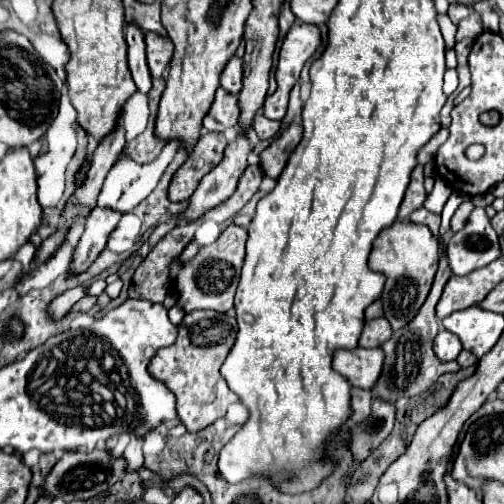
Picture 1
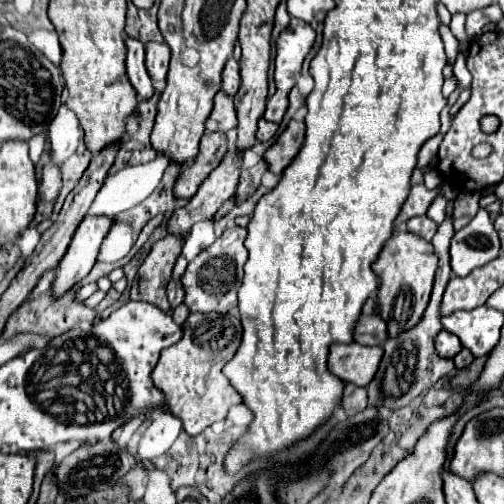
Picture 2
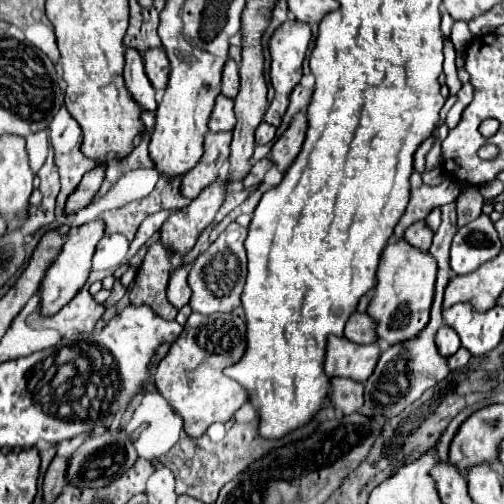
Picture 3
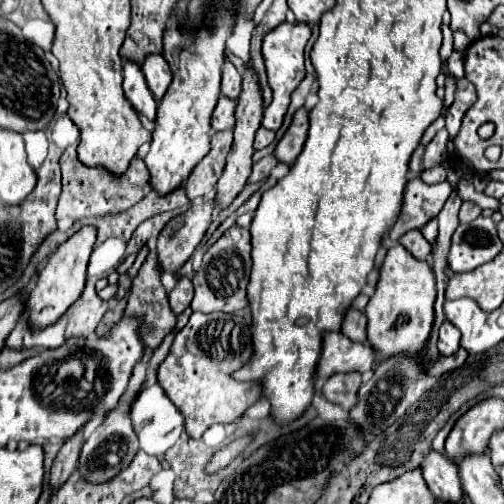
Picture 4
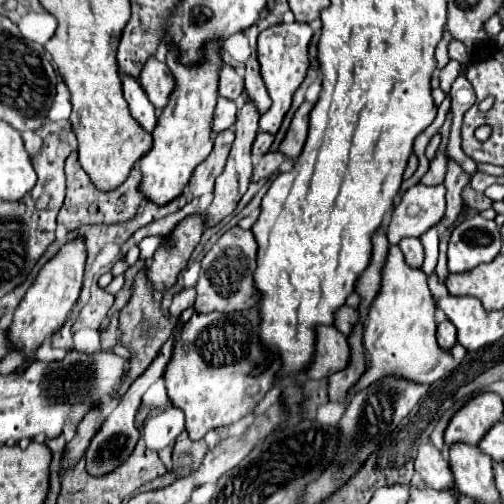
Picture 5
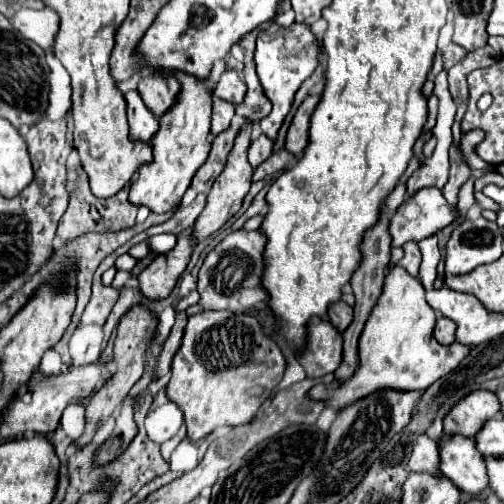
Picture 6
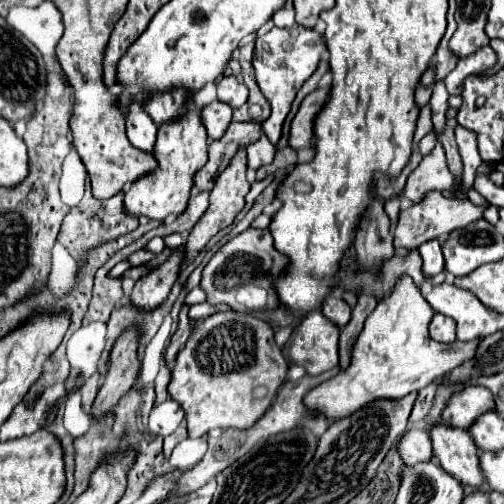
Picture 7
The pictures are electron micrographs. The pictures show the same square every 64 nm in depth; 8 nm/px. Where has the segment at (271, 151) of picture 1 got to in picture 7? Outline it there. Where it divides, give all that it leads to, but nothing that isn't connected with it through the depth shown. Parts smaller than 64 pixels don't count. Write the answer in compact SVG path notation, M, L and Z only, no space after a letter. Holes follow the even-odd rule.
M314 90L312 94L308 94L304 98L304 102L300 104L298 114L292 120L290 126L290 148L300 150L300 148L308 148L312 142L312 134L314 134L314 118L320 112L320 108L324 106L328 98L328 90Z

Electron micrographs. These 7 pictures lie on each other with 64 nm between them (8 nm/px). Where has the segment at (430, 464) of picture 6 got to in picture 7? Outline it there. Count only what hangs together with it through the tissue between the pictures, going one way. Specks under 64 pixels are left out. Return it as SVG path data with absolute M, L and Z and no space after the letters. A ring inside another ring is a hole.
M420 428L406 430L404 436L400 438L398 448L406 466L432 460L432 440L426 430L420 430Z

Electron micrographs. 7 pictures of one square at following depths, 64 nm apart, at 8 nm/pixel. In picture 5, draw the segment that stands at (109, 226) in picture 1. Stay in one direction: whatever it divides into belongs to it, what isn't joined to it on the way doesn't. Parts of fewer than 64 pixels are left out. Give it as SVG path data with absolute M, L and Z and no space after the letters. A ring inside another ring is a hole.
M76 236L74 240L66 242L52 260L46 262L46 266L40 270L38 278L26 292L24 300L16 308L14 320L8 328L8 338L16 348L26 352L30 358L34 358L34 350L42 344L42 340L64 322L68 310L76 302L82 288L84 266L86 266L86 238Z

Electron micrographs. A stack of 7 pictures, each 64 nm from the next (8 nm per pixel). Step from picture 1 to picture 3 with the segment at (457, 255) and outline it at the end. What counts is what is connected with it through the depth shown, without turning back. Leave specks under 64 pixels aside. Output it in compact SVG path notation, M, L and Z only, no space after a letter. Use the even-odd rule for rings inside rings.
M480 214L456 232L450 248L450 268L456 274L470 274L484 262L496 258L500 250L502 244L490 216Z

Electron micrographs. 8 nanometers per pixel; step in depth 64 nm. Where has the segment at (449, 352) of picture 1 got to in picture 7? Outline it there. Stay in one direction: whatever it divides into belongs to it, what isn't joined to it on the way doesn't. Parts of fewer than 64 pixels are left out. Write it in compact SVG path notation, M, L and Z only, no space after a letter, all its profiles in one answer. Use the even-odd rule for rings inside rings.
M436 314L430 324L430 336L436 342L454 342L456 340L456 322L444 314Z

